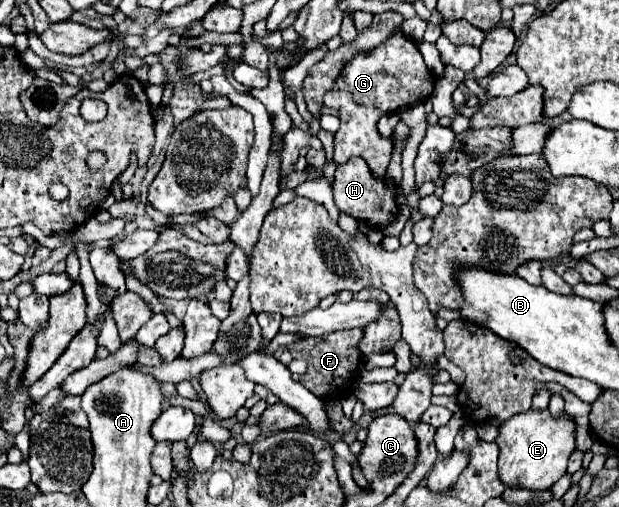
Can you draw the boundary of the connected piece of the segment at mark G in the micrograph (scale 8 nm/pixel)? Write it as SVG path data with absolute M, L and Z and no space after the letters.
M396 31L390 39L386 39L386 43L380 43L372 51L356 55L350 63L346 63L346 69L340 71L334 87L324 95L324 105L340 111L340 129L334 135L334 161L346 163L352 157L362 157L368 161L374 177L382 179L390 161L392 139L378 133L378 119L402 105L428 99L432 91L432 75L426 69L416 43L404 37L402 31Z

